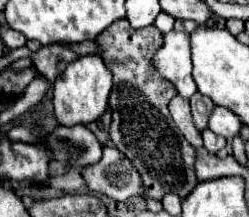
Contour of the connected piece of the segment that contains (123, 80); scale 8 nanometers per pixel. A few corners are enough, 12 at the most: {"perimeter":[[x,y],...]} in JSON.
{"perimeter":[[115,21],[97,37],[113,73],[109,137],[143,195],[189,195],[195,149],[157,77],[155,25]]}

